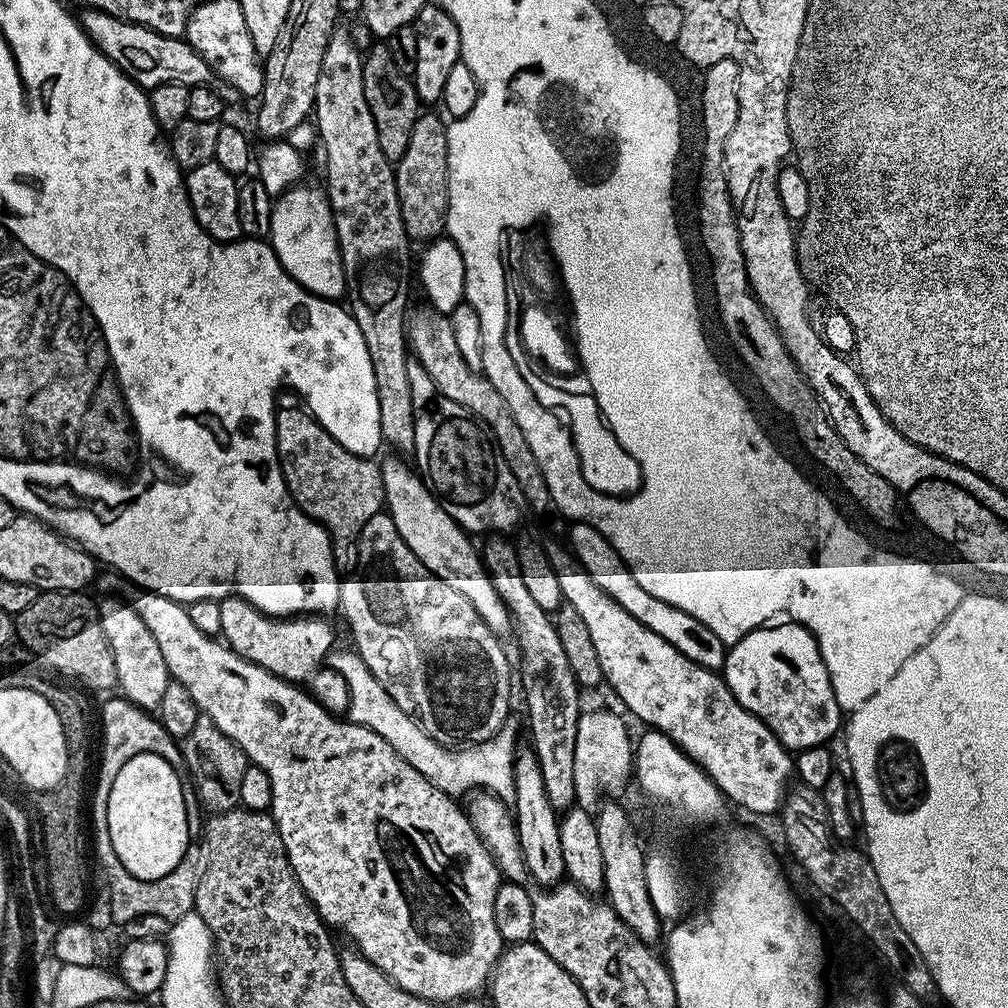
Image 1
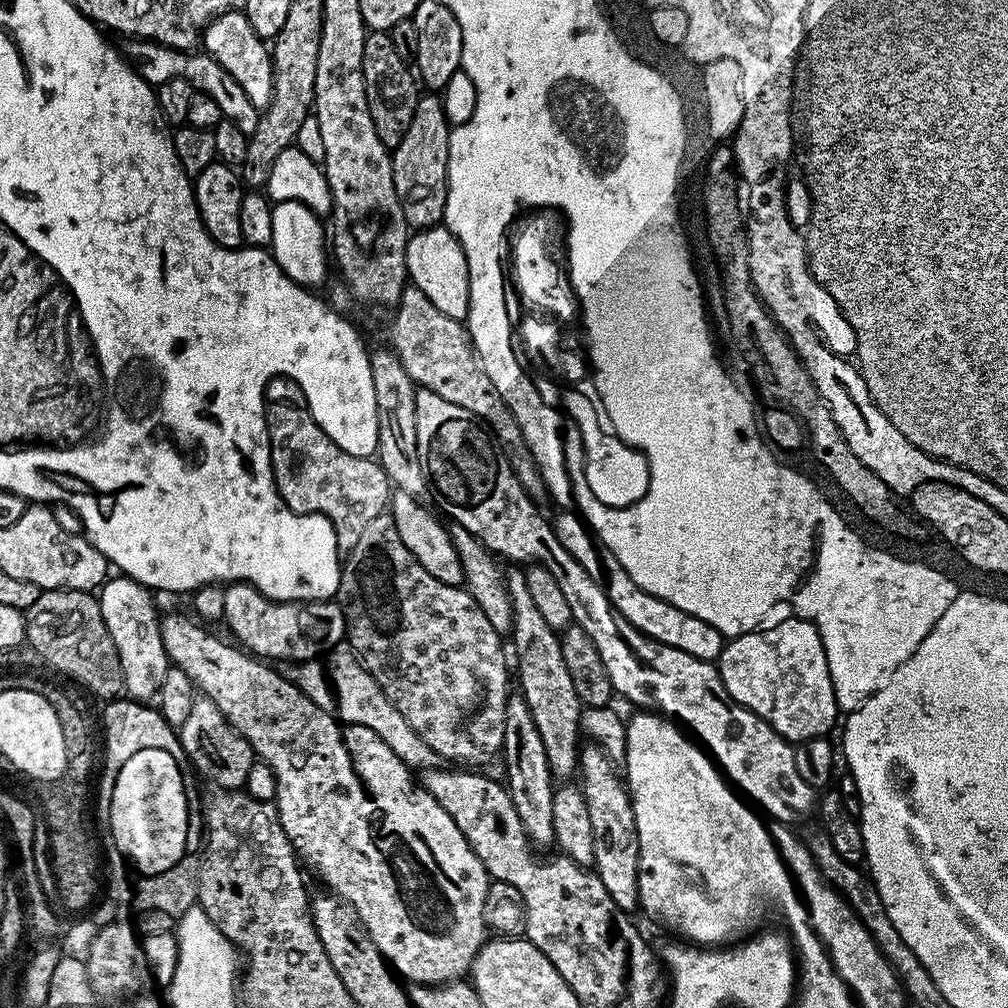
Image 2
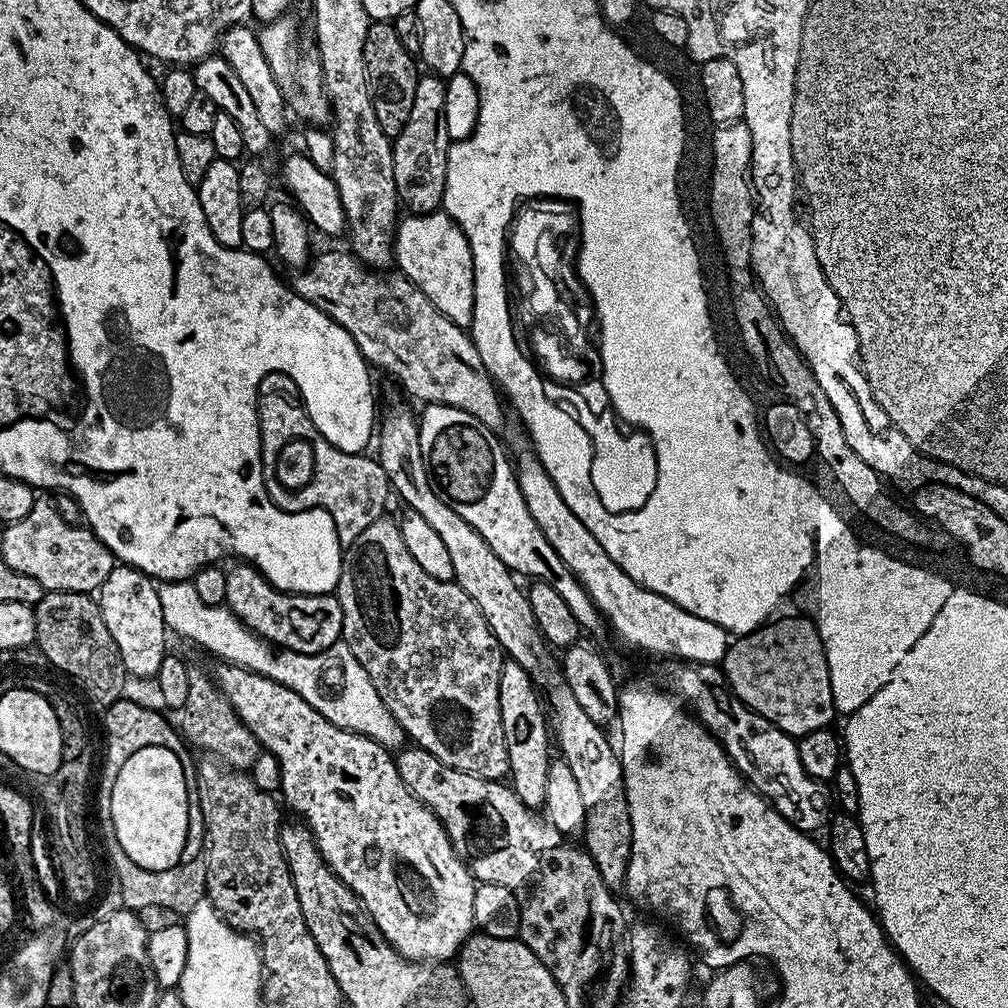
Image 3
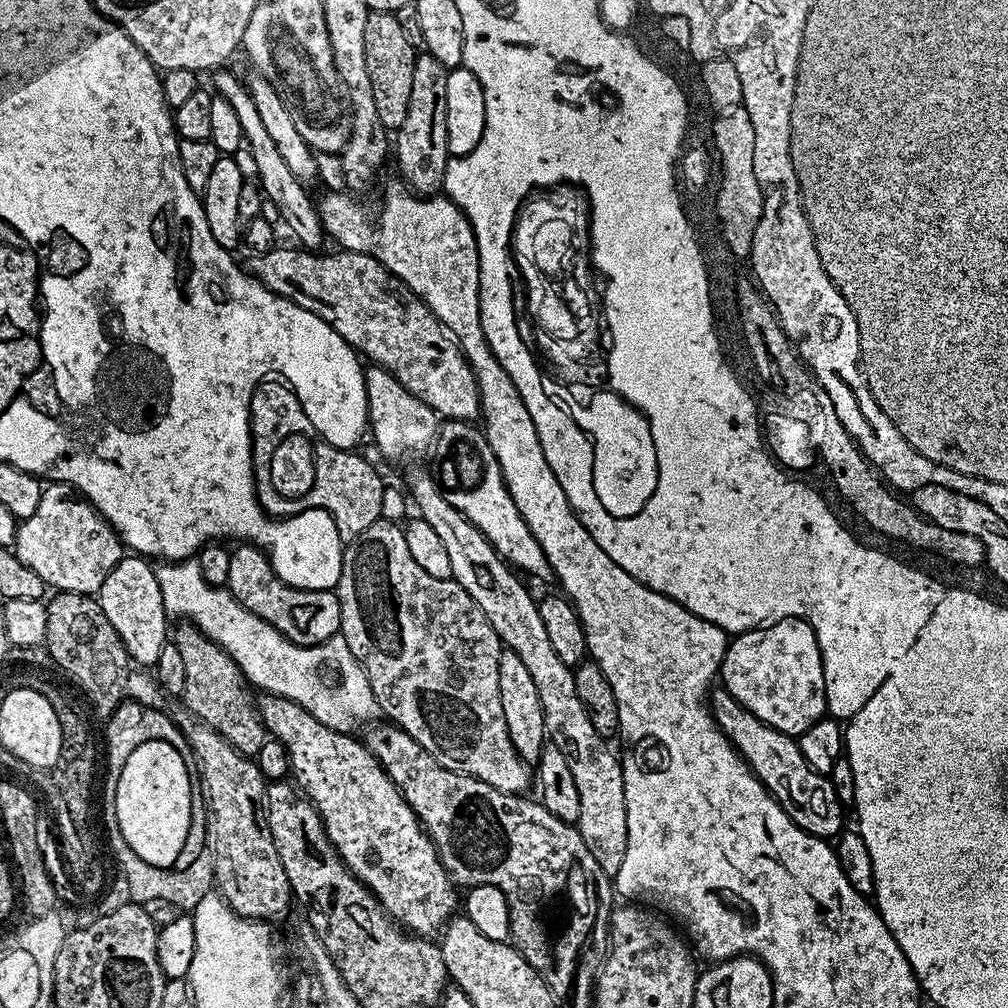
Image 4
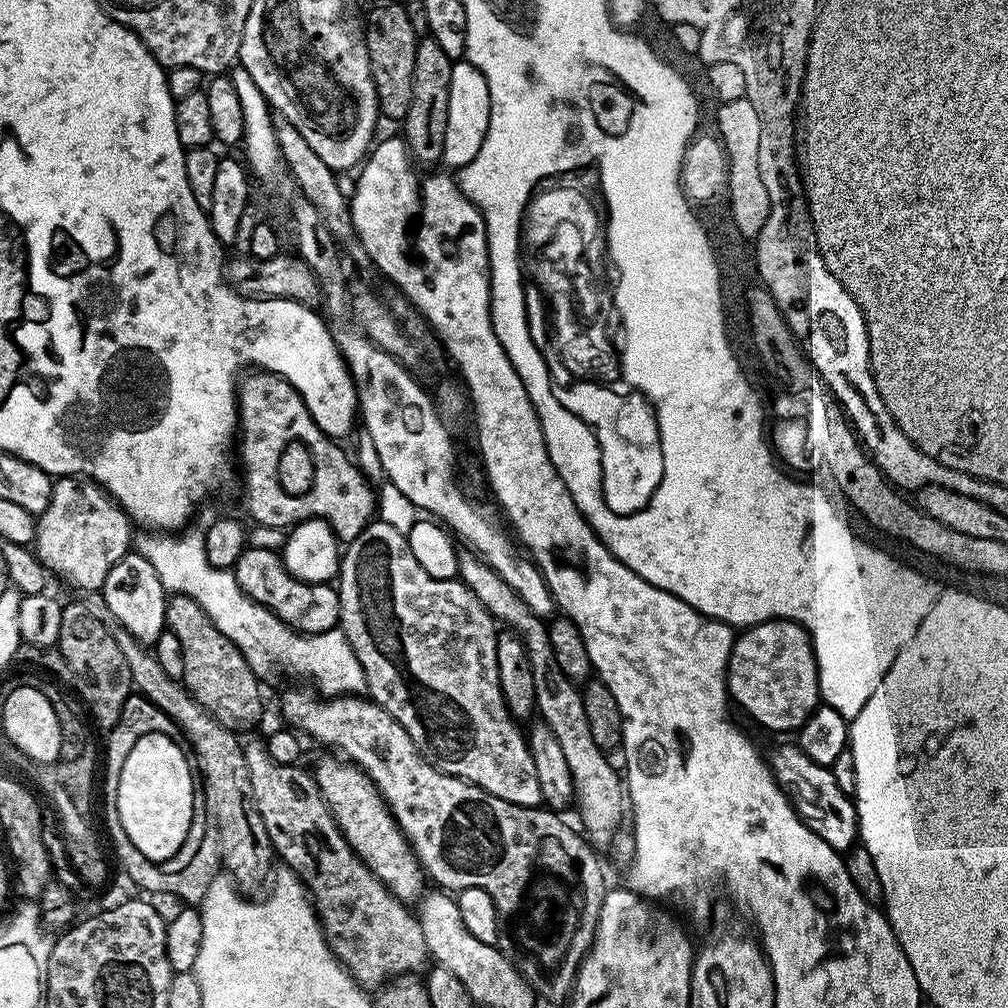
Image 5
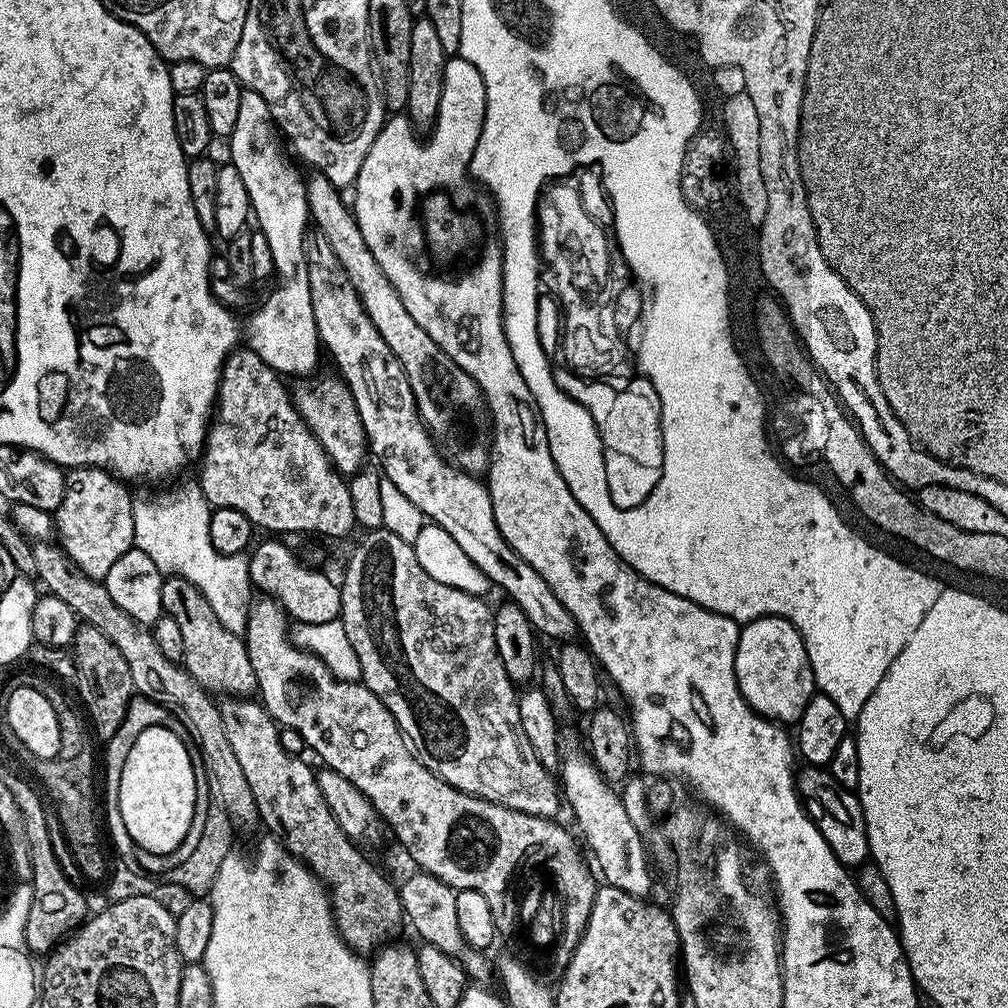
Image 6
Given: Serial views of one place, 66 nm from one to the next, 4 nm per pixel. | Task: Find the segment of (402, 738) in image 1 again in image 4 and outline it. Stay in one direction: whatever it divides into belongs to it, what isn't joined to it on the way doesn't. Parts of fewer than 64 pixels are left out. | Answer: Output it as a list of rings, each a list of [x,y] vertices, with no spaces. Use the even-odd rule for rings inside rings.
[[[199,561],[164,562],[155,569],[164,612],[170,618],[187,620],[205,632],[218,646],[222,646],[222,650],[226,650],[226,654],[234,658],[234,662],[242,670],[244,679],[253,689],[261,688],[259,690],[261,693],[281,696],[302,706],[311,716],[318,718],[318,722],[322,722],[327,728],[332,728],[336,732],[355,733],[357,731],[355,728],[359,724],[367,725],[381,715],[380,704],[374,698],[374,690],[370,690],[370,682],[364,673],[364,667],[354,658],[354,654],[350,654],[343,636],[334,635],[324,644],[315,644],[309,648],[292,644],[285,636],[278,634],[274,626],[250,614],[225,587],[208,584],[201,572]]]

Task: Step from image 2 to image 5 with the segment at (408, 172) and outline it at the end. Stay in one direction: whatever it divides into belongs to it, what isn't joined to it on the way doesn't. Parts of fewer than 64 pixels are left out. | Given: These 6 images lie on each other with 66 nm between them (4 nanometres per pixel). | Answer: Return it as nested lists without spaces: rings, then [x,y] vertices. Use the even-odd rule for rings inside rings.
[[[425,35],[417,39],[414,54],[414,87],[410,89],[410,110],[402,122],[402,139],[408,145],[409,153],[417,165],[432,164],[444,155],[444,139],[448,125],[448,107],[450,106],[450,78],[452,61],[434,42],[434,38]]]

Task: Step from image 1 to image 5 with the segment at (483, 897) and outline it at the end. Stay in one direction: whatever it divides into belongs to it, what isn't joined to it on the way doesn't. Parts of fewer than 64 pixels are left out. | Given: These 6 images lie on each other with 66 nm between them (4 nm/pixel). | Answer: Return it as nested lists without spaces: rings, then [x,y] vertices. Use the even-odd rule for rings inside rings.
[[[328,754],[325,760],[320,760],[314,767],[316,784],[320,787],[320,794],[324,801],[328,803],[328,809],[332,811],[332,817],[336,819],[336,825],[340,827],[340,833],[346,838],[348,845],[362,858],[362,862],[375,876],[380,879],[387,888],[395,894],[399,900],[405,902],[416,902],[425,895],[426,873],[423,865],[416,859],[416,854],[412,850],[411,844],[404,837],[404,832],[396,824],[392,817],[392,811],[384,803],[380,792],[376,788],[376,783],[351,762],[345,762],[335,755]]]

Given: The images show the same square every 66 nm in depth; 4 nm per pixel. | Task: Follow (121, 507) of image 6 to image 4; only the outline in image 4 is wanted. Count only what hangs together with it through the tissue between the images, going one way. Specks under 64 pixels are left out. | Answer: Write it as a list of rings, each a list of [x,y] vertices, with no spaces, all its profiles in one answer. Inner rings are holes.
[[[52,482],[40,493],[38,510],[30,518],[19,521],[14,545],[22,566],[30,566],[49,589],[67,592],[70,586],[80,590],[83,584],[98,586],[106,582],[110,570],[126,555],[112,525],[74,491],[71,484]]]

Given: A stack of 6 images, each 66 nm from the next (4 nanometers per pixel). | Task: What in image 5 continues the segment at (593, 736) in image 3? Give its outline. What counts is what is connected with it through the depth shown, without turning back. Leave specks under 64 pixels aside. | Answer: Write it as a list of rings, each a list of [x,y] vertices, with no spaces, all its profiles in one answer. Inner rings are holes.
[[[464,550],[459,553],[459,557],[459,579],[463,580],[464,585],[482,602],[482,606],[486,606],[486,610],[492,615],[493,620],[515,632],[526,646],[526,650],[530,654],[530,670],[534,670],[536,712],[539,719],[548,724],[550,730],[554,730],[554,736],[558,738],[558,746],[562,746],[562,754],[566,754],[566,763],[570,765],[570,774],[574,778],[574,786],[576,787],[575,803],[578,808],[580,804],[580,820],[584,823],[583,835],[593,849],[601,850],[600,848],[606,847],[607,844],[609,847],[621,831],[622,825],[620,823],[623,820],[625,823],[626,820],[626,784],[621,773],[619,776],[615,766],[608,761],[611,760],[609,753],[602,751],[598,742],[594,742],[594,738],[590,738],[590,722],[586,722],[586,706],[581,689],[573,680],[566,678],[566,674],[562,674],[562,666],[558,666],[558,661],[554,658],[554,646],[550,646],[548,624],[541,617],[533,614],[530,606],[526,606],[526,602],[518,594],[514,594],[514,590],[510,590],[510,586],[506,586],[506,582],[499,574],[485,560],[481,560],[475,552]]]

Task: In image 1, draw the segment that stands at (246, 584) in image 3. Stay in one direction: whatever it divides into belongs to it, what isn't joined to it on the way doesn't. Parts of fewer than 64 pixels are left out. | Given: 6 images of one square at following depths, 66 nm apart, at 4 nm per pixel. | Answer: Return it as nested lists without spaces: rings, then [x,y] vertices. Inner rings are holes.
[[[235,594],[220,601],[220,609],[220,636],[223,643],[234,650],[234,654],[238,654],[246,662],[262,666],[278,678],[303,686],[326,711],[333,714],[347,713],[350,686],[346,686],[346,678],[342,678],[342,674],[335,672],[331,666],[326,666],[333,651],[332,643],[336,640],[336,632],[328,621],[331,619],[320,614],[301,614],[291,618],[268,616]]]

